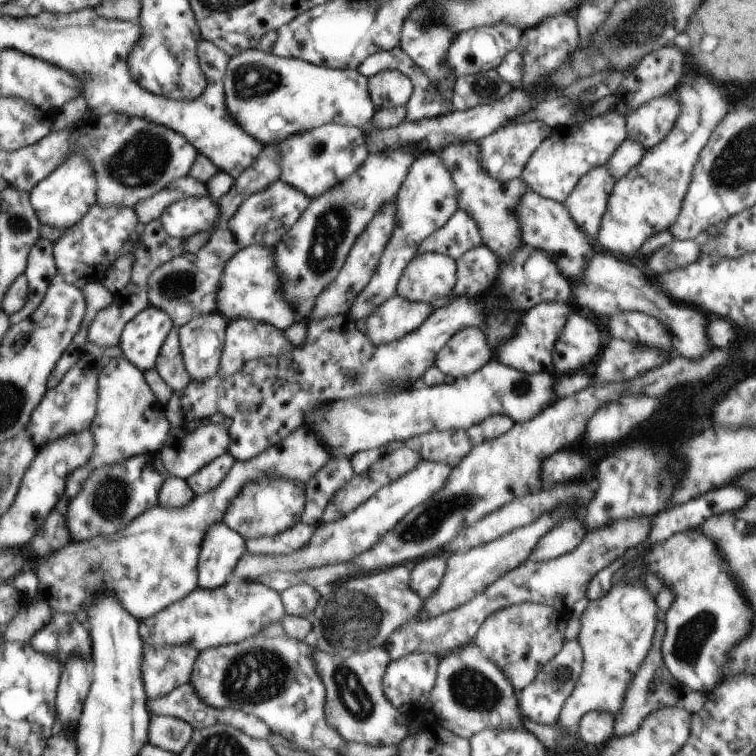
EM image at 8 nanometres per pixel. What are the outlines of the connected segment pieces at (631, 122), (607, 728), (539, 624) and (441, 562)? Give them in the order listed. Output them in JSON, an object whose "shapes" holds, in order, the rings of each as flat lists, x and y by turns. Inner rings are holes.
{"shapes":[[[676,95,662,96,654,98,646,104,642,104,638,110,630,112,625,116,627,137,634,142,639,142,646,150,652,149,654,145,660,144,669,136,670,130,677,124,678,118,681,117,681,103,678,102]],[[600,710,585,713,576,735,586,744,606,744,614,734,614,717,610,712]],[[525,602,491,614,476,633,473,642,481,647,486,658,501,667,519,692,534,682,540,670,561,652,566,625,559,609,540,603]],[[436,554,418,560,410,572,410,590,416,592,422,600,430,598,440,586,447,566,448,556]]]}

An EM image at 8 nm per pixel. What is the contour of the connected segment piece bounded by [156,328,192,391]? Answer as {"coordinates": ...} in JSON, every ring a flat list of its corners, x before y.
{"coordinates":[[176,328,169,334,164,348,161,349,161,356,157,361,156,369,162,380,173,391,185,389,192,380,182,358,180,335,177,333]]}

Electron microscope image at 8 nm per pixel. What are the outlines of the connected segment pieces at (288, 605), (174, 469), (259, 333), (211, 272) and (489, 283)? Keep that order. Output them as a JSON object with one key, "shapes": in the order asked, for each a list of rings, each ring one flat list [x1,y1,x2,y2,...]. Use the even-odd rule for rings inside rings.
{"shapes":[[[307,583,291,586,280,593,286,613,297,617,305,617,306,614,315,612,323,604,321,597,315,587]],[[203,421,190,432,184,426,172,426,172,433,165,442,164,448,160,450,160,455,170,475,187,479,198,470,204,469,210,462,216,461,224,453,228,453,230,448,232,448,232,434,228,427,222,423,212,424]],[[245,318,231,320,221,354,219,376,232,377,244,368,246,362,255,358,278,358,290,354,293,349,290,342,283,330,278,330,270,323]],[[225,226,217,228,210,234,208,242,195,253,184,253,165,262,149,278,150,305,165,310,176,327,188,324,193,318,206,316,217,311,217,292,224,276,225,265,239,251,234,233]],[[482,243,457,258,457,286,453,294,462,298,482,298,490,294,489,290,494,290,500,273,498,255]]]}

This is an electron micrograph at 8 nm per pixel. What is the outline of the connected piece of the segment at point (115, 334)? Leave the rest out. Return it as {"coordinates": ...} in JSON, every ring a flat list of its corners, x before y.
{"coordinates":[[114,307,100,311,89,330,90,343,98,344,102,348,116,346,121,342,121,333,124,332,124,324,136,316,138,310,123,310]]}

